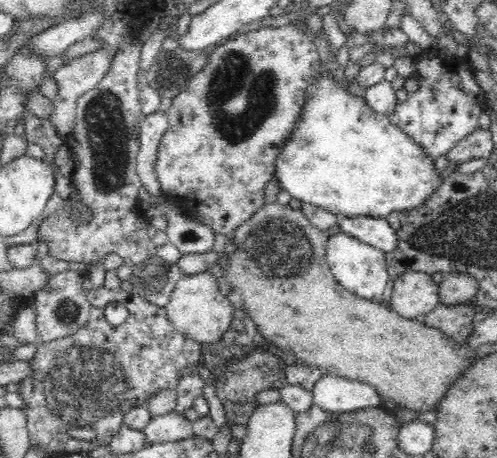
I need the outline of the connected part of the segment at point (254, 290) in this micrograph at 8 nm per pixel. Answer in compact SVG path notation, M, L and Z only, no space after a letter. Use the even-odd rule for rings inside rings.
M278 203L264 204L250 219L246 220L244 224L240 224L234 231L236 231L236 234L234 234L234 238L232 238L232 241L229 243L230 258L228 258L228 264L225 268L225 275L228 277L228 282L230 282L230 286L232 287L232 295L242 300L243 310L246 310L247 319L252 319L254 324L256 324L254 329L258 333L258 341L262 342L263 345L274 347L277 351L299 362L316 365L324 374L338 376L339 378L346 378L348 380L357 380L358 382L368 384L377 392L377 395L382 398L384 402L396 404L395 410L400 408L412 410L412 416L420 416L420 419L433 419L436 415L438 404L444 400L444 396L448 394L448 390L450 390L458 380L462 380L464 374L478 362L478 350L477 348L474 349L474 347L470 347L468 342L457 344L452 338L445 336L440 329L428 326L419 318L404 318L383 302L375 303L360 298L346 290L337 282L330 268L326 266L325 254L329 237L328 233L314 226L301 210L294 210L290 208L289 205L281 206Z

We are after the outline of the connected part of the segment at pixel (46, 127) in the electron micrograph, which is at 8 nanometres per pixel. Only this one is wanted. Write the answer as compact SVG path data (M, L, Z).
M27 117L25 124L25 134L27 142L38 144L45 152L46 159L54 160L54 156L64 140L58 134L55 125L50 119Z

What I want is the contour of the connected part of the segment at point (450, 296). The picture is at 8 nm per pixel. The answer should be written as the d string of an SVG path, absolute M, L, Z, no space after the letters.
M452 273L443 276L439 283L440 303L445 305L471 304L479 290L479 284L467 273Z

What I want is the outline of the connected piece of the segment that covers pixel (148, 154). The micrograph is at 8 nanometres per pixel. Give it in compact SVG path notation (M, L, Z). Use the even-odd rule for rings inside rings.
M158 109L144 118L139 129L140 148L137 154L136 172L142 186L150 196L160 199L163 195L160 183L157 182L153 164L155 163L160 141L170 129L168 113Z

